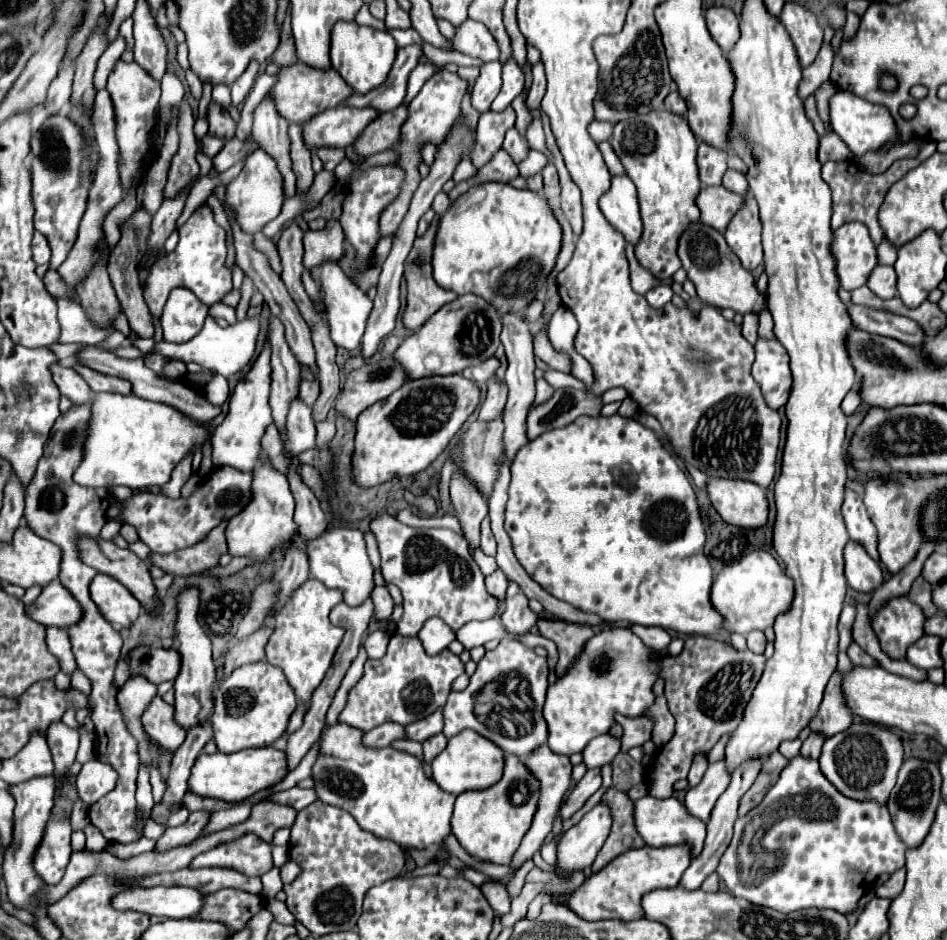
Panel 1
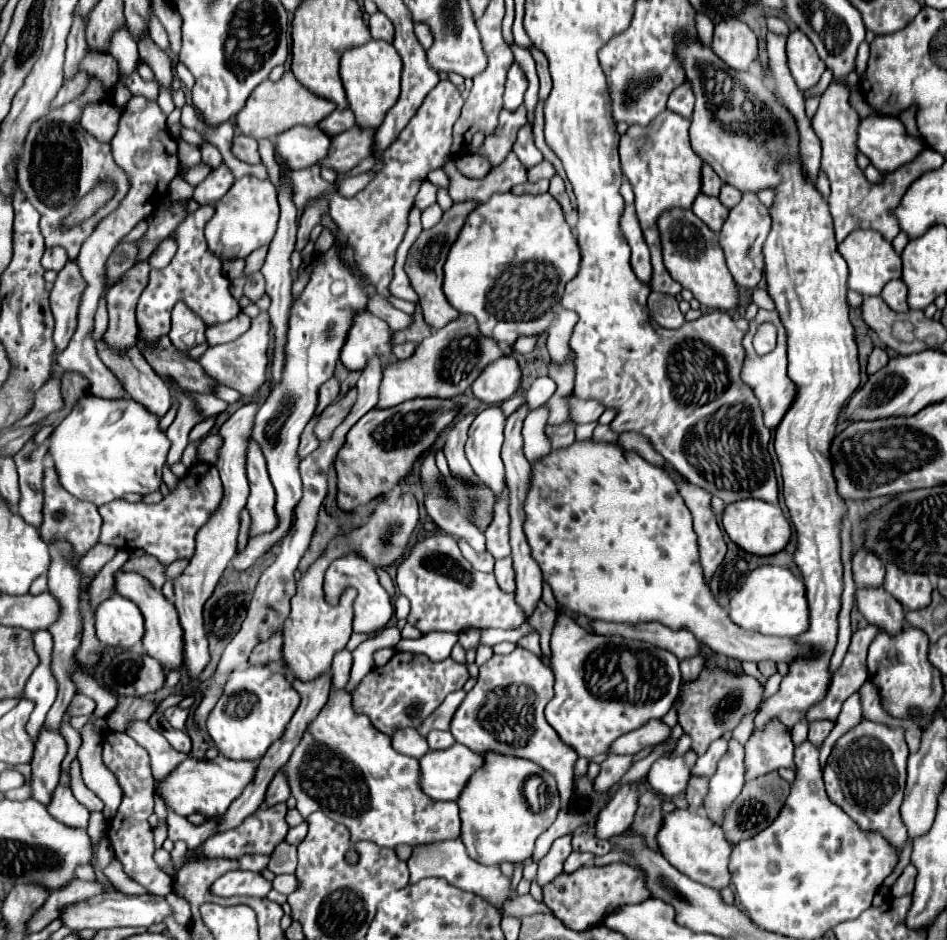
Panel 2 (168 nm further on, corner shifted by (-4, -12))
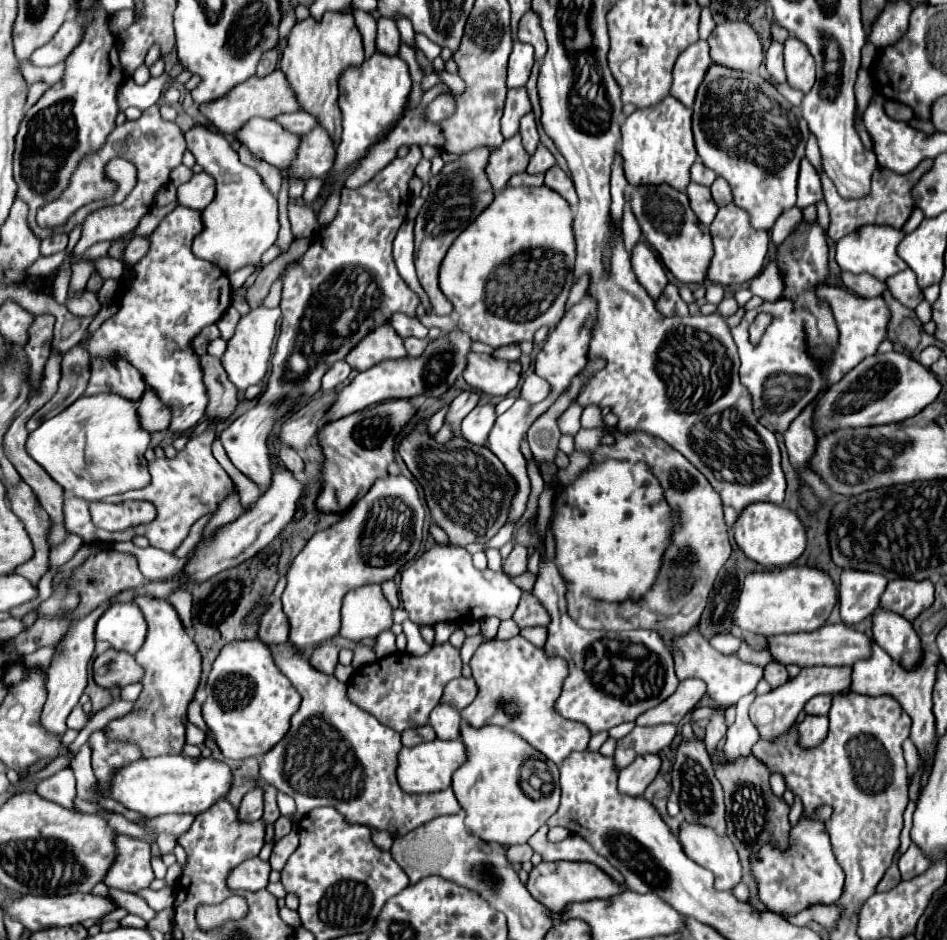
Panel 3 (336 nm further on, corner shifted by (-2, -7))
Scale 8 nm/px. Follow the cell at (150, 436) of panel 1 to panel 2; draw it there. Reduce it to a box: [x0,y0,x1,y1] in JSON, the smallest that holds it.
[49,396,171,506]

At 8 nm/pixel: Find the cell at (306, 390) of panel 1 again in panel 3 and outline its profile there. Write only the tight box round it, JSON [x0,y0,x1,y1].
[321,361,351,391]

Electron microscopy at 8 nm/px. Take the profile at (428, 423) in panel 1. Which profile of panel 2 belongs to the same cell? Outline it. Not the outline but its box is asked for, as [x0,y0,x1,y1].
[337,398,461,512]

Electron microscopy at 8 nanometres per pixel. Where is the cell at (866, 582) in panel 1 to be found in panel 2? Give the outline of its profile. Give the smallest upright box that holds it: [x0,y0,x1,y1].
[855,588,905,632]

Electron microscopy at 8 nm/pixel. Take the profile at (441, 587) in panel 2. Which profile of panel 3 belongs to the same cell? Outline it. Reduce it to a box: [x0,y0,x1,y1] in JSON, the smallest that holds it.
[399,545,521,627]

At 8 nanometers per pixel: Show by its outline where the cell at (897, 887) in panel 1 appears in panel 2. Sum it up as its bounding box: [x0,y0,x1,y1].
[891,864,917,898]

